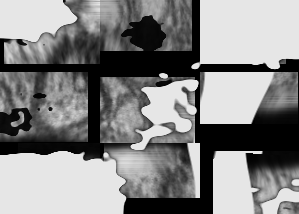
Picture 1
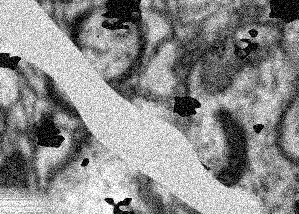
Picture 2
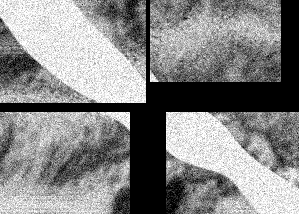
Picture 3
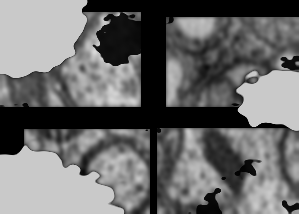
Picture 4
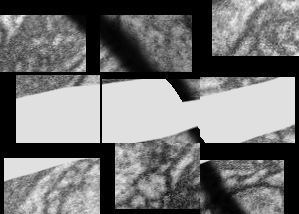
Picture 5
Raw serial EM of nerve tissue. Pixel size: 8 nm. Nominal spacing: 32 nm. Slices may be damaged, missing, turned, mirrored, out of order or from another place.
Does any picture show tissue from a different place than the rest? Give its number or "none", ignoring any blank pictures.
5

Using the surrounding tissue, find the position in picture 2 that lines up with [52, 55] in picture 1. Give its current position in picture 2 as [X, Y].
[79, 16]

